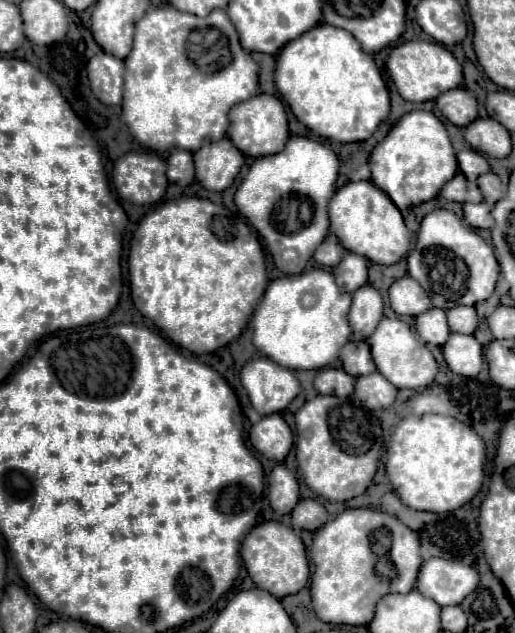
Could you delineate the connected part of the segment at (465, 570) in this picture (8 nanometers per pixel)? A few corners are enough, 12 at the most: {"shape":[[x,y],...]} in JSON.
{"shape":[[431,557],[415,589],[441,607],[477,589],[473,567]]}

